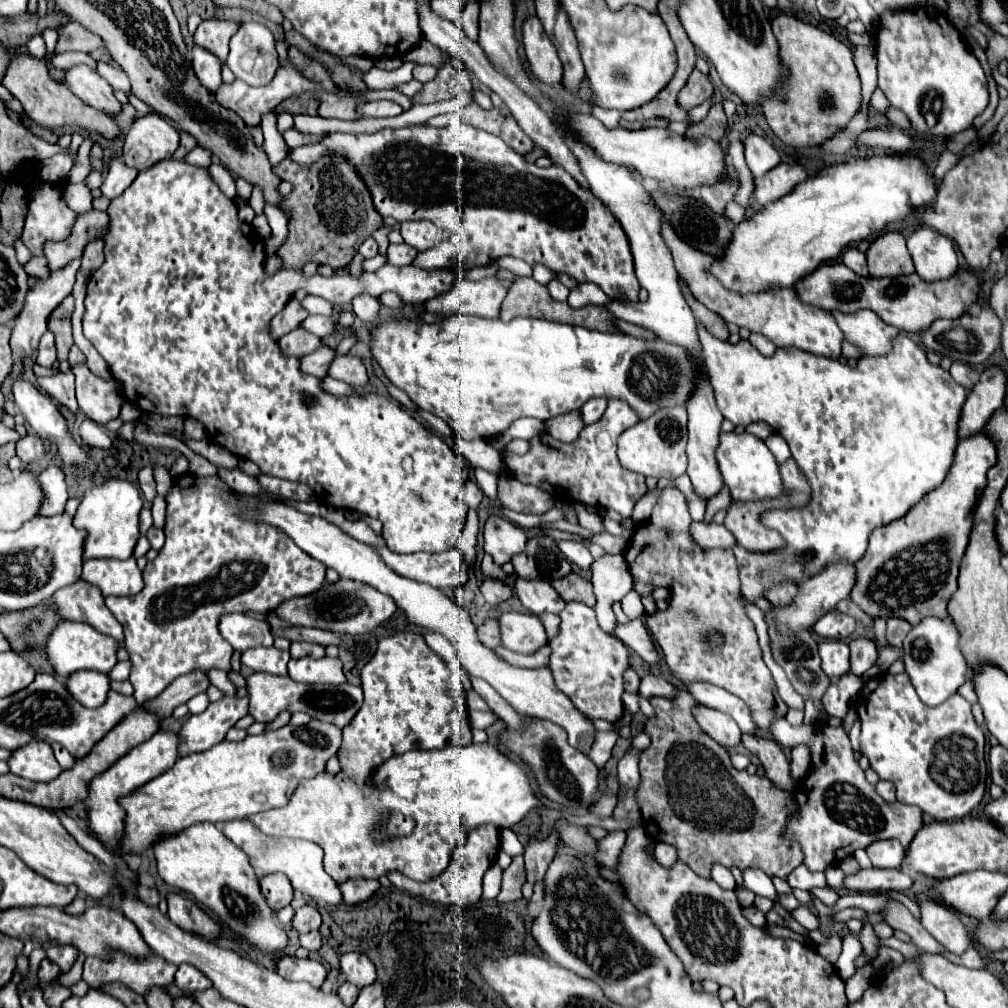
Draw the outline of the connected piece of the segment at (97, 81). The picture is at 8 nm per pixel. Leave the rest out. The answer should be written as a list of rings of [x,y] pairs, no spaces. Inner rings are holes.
[[[88,65],[66,69],[66,87],[106,117],[114,119],[122,111],[122,103],[114,97],[114,89]]]

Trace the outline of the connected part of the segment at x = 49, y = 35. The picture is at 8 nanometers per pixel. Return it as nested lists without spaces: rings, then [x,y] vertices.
[[[45,29],[44,32],[42,33],[43,39],[45,41],[46,44],[46,48],[47,48],[47,58],[46,58],[46,62],[49,66],[52,65],[51,63],[51,54],[54,54],[54,50],[55,50],[55,46],[56,43],[58,41],[58,32],[56,30],[53,29]]]

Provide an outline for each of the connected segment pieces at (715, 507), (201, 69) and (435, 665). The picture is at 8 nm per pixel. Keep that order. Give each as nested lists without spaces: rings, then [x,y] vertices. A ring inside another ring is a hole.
[[[724,487],[724,489],[722,489],[714,499],[710,499],[710,503],[706,505],[706,517],[704,517],[704,523],[710,523],[710,519],[714,517],[714,513],[720,511],[720,509],[726,509],[730,503],[732,503],[730,491],[728,491],[728,487]]]
[[[200,45],[192,47],[192,55],[194,55],[194,71],[198,73],[200,83],[210,91],[218,91],[222,85],[222,65],[224,63]]]
[[[396,633],[392,637],[384,637],[378,643],[378,651],[370,663],[360,671],[364,705],[350,725],[344,727],[342,747],[338,751],[340,769],[350,775],[350,779],[358,785],[370,783],[372,773],[380,763],[394,755],[402,755],[412,749],[444,749],[444,747],[464,747],[472,743],[472,731],[468,723],[468,711],[460,707],[450,693],[450,673],[446,663],[426,645],[424,637],[418,633]]]

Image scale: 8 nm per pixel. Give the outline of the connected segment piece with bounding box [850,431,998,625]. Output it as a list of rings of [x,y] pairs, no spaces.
[[[986,431],[974,433],[966,439],[960,439],[954,455],[954,467],[950,469],[950,475],[942,481],[940,487],[926,493],[902,519],[896,519],[894,523],[888,523],[884,527],[878,527],[870,535],[870,547],[866,555],[856,561],[858,579],[850,593],[850,599],[868,615],[872,617],[902,617],[910,621],[912,625],[918,625],[924,617],[932,615],[938,619],[948,619],[946,605],[952,597],[952,593],[958,587],[958,569],[960,561],[964,557],[964,551],[968,547],[968,537],[974,525],[974,509],[976,503],[986,487],[986,473],[990,467],[996,465],[996,445],[992,437]]]

